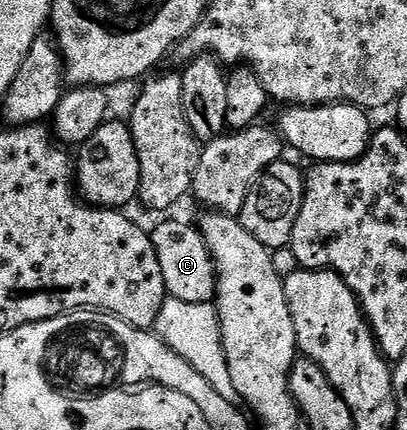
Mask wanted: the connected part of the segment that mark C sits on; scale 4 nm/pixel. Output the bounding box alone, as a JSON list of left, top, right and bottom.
[151,219,217,304]

